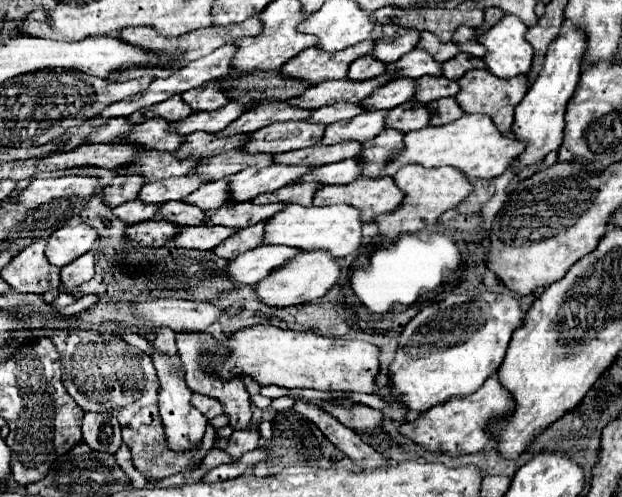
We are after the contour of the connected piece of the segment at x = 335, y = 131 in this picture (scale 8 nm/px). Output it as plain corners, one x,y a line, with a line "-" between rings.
375,110
375,112
361,112
361,116
355,116
351,120
341,120
337,124
329,124
325,128
325,136
319,140
319,144
339,144
345,140
357,140
367,142
381,134
385,128
385,116
387,110

